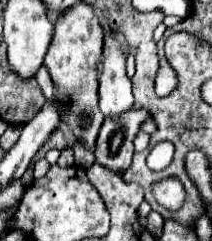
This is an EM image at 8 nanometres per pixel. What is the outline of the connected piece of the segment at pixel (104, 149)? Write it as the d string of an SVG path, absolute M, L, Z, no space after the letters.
M132 107L118 119L104 119L94 151L96 161L114 173L122 173L132 163L134 137L148 117L150 111L146 107Z

